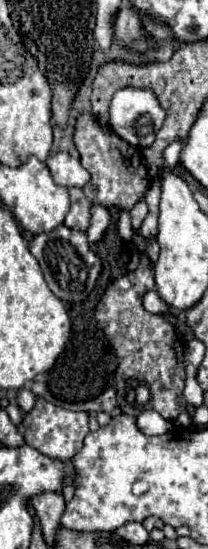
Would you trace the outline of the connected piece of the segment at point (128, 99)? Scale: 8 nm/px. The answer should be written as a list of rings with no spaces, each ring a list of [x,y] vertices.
[[[121,88],[113,94],[109,128],[137,148],[147,148],[155,142],[163,118],[165,110],[149,88]]]

